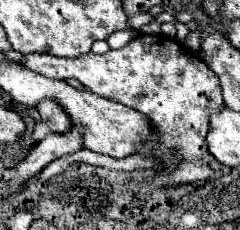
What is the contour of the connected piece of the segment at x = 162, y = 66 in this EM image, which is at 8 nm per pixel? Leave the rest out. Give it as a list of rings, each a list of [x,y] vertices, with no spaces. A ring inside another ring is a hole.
[[[136,35],[126,47],[118,51],[110,49],[104,55],[86,53],[70,59],[34,53],[24,55],[20,65],[28,65],[34,73],[52,79],[74,77],[96,95],[114,99],[144,113],[152,121],[154,129],[160,131],[156,139],[148,141],[148,145],[144,143],[140,149],[142,155],[158,157],[162,161],[156,169],[158,175],[154,179],[154,187],[194,183],[210,177],[212,171],[202,161],[204,153],[208,153],[208,117],[224,105],[224,99],[216,73],[176,39],[164,35]]]

